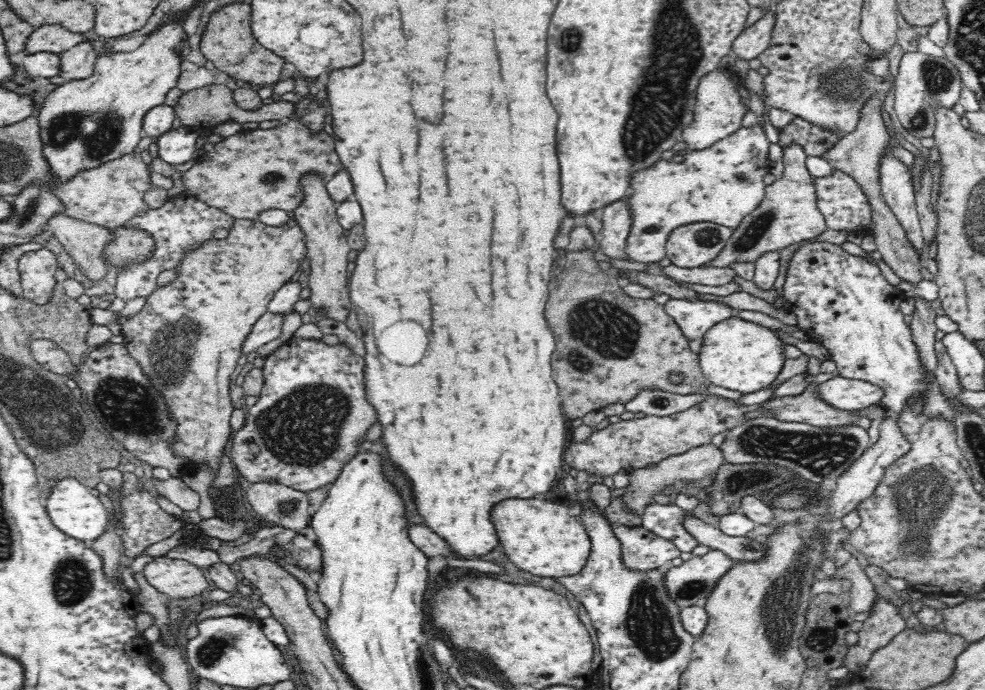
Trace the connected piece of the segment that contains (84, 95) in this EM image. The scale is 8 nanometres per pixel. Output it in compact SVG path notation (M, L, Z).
M190 7L179 15L168 14L136 50L97 56L93 76L83 80L68 81L46 97L36 116L40 126L40 137L44 143L43 155L53 180L66 182L84 169L98 168L106 162L137 150L137 145L144 137L144 115L152 108L164 104L166 95L177 86L178 78L182 74L185 63L179 58L178 52L181 42L186 41L183 22L193 12L194 9Z

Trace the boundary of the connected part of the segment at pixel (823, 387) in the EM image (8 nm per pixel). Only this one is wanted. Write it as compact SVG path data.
M842 375L819 384L818 393L824 401L843 411L880 405L884 398L884 390L880 386L862 379L844 378Z

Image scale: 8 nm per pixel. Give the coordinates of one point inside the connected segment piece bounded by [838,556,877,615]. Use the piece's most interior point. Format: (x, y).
(861, 596)

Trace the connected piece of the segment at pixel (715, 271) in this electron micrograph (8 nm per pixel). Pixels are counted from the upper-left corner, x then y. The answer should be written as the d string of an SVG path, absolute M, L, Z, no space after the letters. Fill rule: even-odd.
M670 264L662 268L661 274L670 277L679 283L703 284L706 286L718 286L733 281L736 272L732 267L712 267L706 265L698 268L680 268L675 264Z

